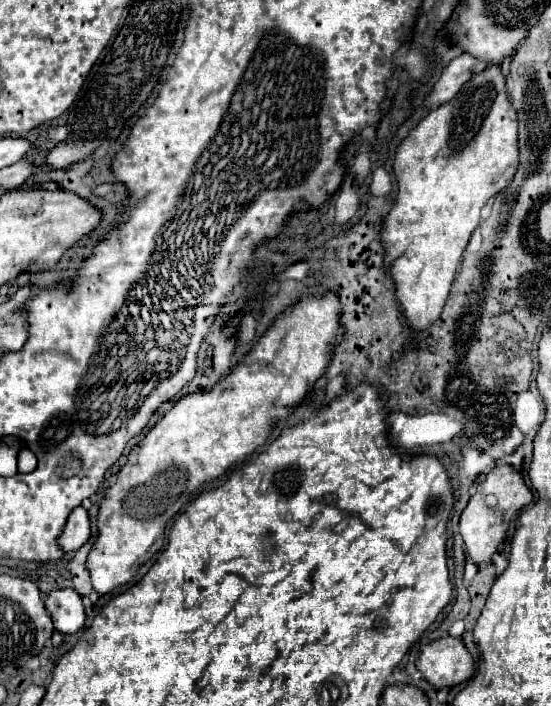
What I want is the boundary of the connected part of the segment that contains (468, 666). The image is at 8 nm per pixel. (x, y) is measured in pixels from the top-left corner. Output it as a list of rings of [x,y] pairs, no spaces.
[[[451,636],[423,646],[415,664],[435,690],[463,684],[473,676],[471,654],[461,640]]]

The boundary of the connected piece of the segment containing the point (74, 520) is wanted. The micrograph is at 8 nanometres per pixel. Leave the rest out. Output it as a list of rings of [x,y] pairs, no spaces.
[[[79,506],[69,514],[65,528],[57,536],[57,544],[63,552],[73,552],[73,550],[79,550],[89,540],[89,534],[91,532],[89,532],[87,510]]]

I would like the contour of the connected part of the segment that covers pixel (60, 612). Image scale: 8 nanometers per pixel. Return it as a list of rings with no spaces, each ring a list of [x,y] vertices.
[[[73,588],[49,592],[45,598],[45,608],[53,618],[55,630],[61,634],[75,634],[85,624],[83,602]]]

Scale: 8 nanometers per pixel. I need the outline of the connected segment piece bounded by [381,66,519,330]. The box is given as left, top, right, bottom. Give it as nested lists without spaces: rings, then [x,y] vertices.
[[[487,66],[473,74],[451,102],[431,110],[397,148],[393,162],[397,200],[383,222],[381,240],[385,246],[385,264],[397,286],[397,300],[413,330],[423,330],[441,316],[463,250],[479,224],[483,206],[513,180],[519,166],[517,126],[517,112],[507,94],[501,68]]]

